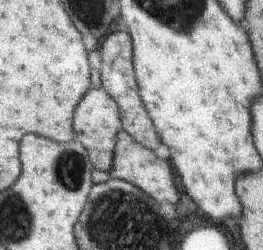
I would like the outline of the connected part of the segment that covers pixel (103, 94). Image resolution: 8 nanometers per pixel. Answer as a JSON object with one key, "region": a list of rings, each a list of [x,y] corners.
{"region":[[[103,86],[91,89],[78,107],[74,124],[77,139],[90,150],[94,159],[94,167],[112,173],[118,148],[118,137],[124,129],[122,109],[119,107],[118,101],[115,101],[115,98]]]}

